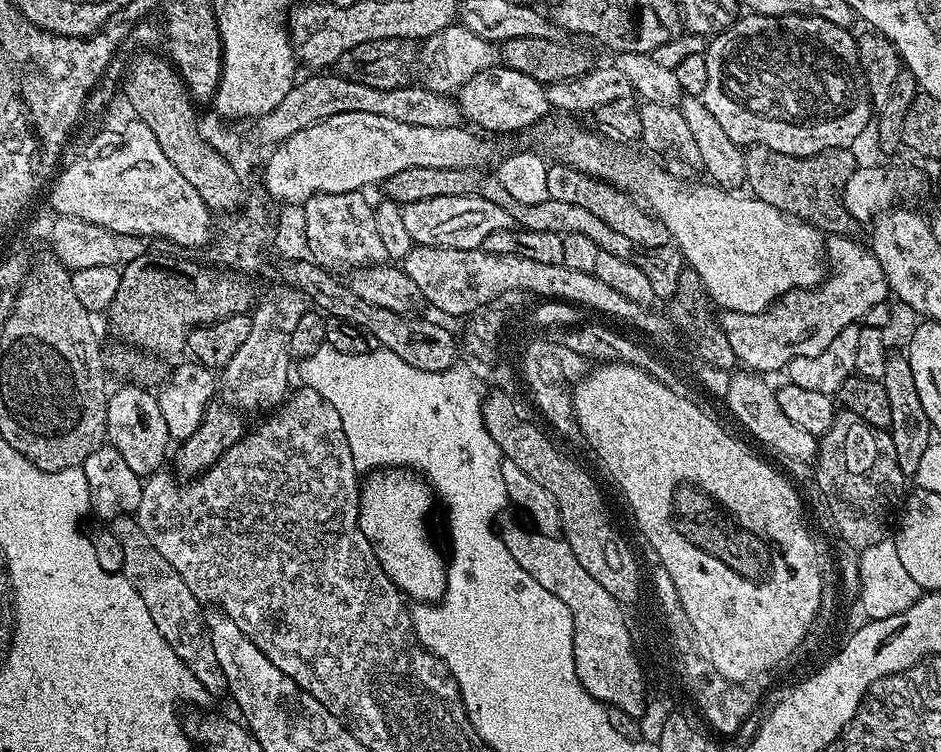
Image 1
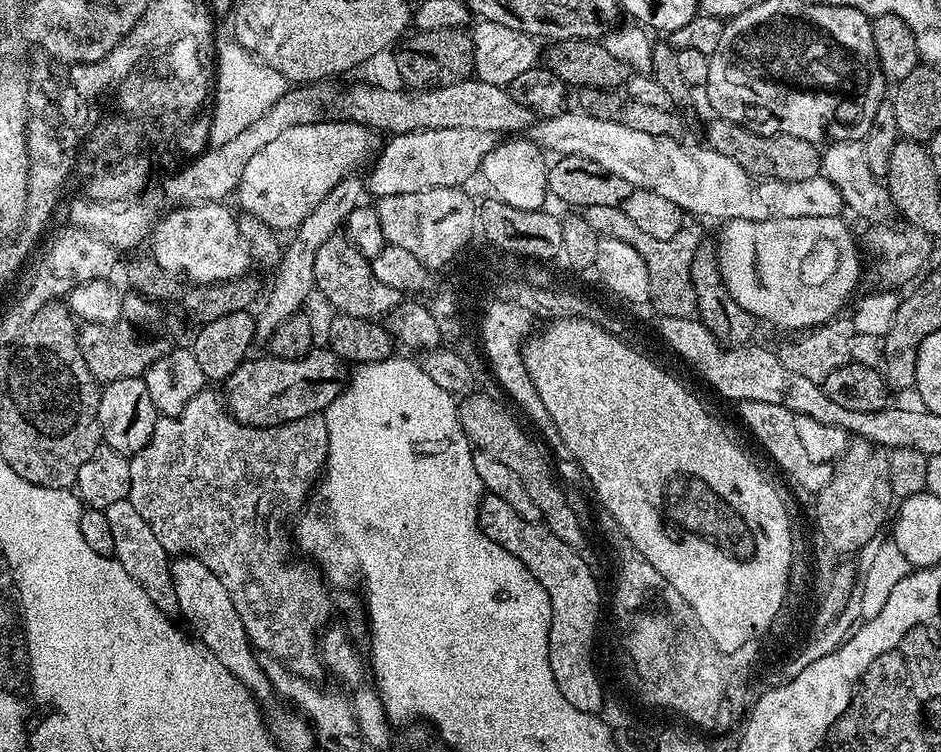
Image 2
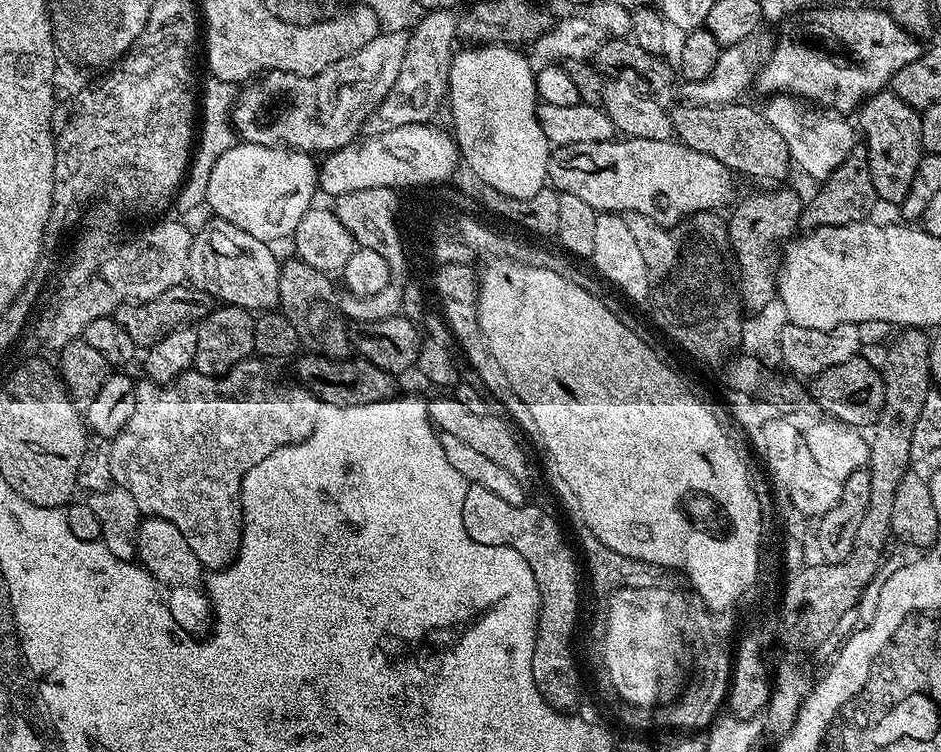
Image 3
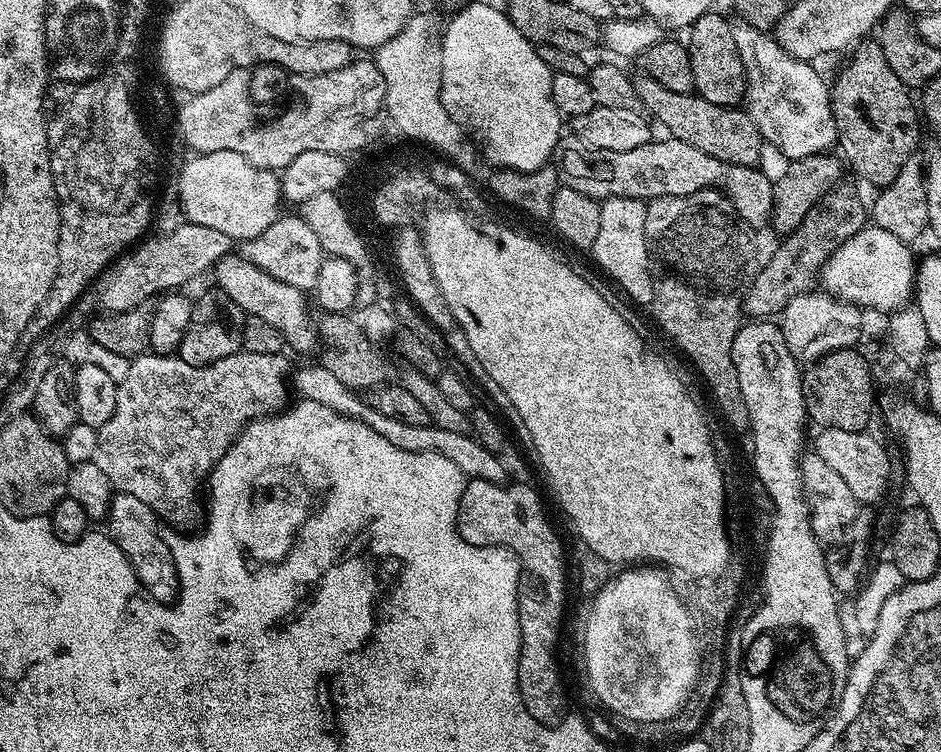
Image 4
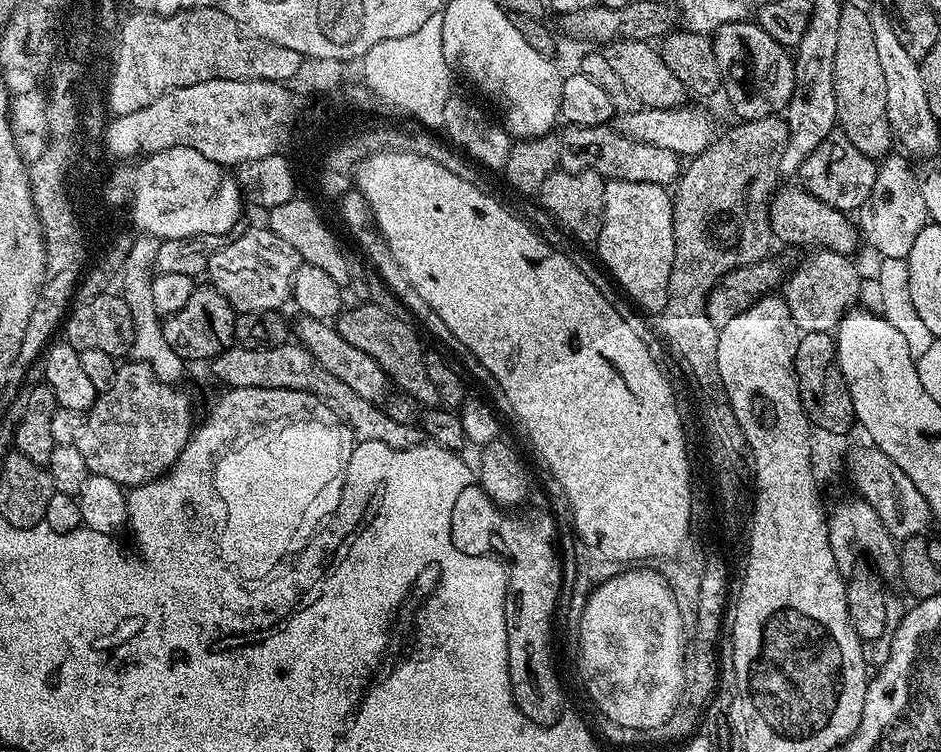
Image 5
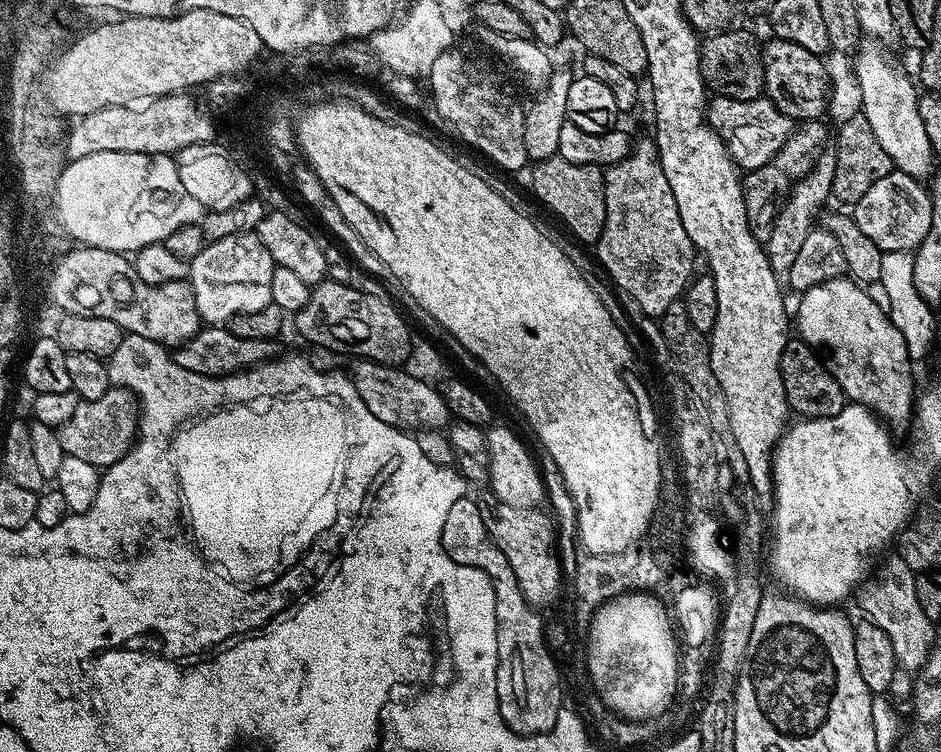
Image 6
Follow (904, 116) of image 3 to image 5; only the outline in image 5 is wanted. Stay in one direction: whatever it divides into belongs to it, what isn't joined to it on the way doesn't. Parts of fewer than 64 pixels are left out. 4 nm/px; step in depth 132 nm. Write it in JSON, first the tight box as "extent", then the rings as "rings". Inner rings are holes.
{"extent":[832,3,894,158],"rings":[[[845,3],[838,14],[838,50],[834,50],[832,81],[836,95],[836,123],[839,131],[844,133],[847,140],[854,142],[854,146],[858,146],[862,154],[873,158],[883,158],[889,155],[894,148],[894,133],[886,110],[886,77],[882,74],[882,66],[878,62],[878,50],[874,46],[872,17],[856,4]]]}

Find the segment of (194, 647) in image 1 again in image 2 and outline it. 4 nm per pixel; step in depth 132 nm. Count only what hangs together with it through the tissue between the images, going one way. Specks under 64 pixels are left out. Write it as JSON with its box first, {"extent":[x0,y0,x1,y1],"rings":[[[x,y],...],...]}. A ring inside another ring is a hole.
{"extent":[104,499,176,614],"rings":[[[128,499],[122,502],[114,502],[104,510],[107,514],[107,521],[110,527],[110,534],[113,535],[114,556],[120,561],[120,565],[150,594],[154,606],[168,614],[176,608],[176,595],[174,594],[174,582],[172,581],[172,567],[170,565],[170,554],[158,542],[154,532],[150,529],[149,523],[142,518],[135,509],[134,504]]]}

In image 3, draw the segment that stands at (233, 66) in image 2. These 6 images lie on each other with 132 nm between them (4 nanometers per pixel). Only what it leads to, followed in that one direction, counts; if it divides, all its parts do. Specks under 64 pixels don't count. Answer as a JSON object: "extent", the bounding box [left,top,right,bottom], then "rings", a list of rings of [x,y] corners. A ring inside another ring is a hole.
{"extent":[174,79,238,212],"rings":[[[209,79],[209,84],[202,88],[202,111],[198,116],[198,143],[195,145],[192,158],[180,185],[174,201],[174,208],[180,212],[192,212],[199,204],[203,205],[208,198],[208,183],[210,174],[214,170],[214,162],[226,154],[232,145],[237,143],[238,137],[232,123],[232,110],[238,99],[238,92],[231,84],[224,80]]]}

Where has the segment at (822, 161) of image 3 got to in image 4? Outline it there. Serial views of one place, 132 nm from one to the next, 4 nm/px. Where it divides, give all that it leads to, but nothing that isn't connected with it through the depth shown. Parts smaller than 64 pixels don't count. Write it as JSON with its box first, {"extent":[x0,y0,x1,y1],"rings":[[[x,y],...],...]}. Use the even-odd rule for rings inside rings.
{"extent":[731,18,836,162],"rings":[[[736,18],[731,21],[732,25],[732,33],[734,34],[734,46],[738,46],[738,58],[742,58],[742,66],[744,67],[744,77],[746,79],[746,111],[748,116],[751,118],[751,120],[754,122],[754,126],[760,131],[760,137],[764,139],[765,145],[771,146],[772,144],[774,147],[777,148],[778,151],[781,152],[782,155],[785,156],[785,161],[791,162],[793,160],[801,160],[802,158],[810,158],[810,154],[818,154],[819,152],[826,152],[829,151],[833,147],[833,145],[836,144],[836,123],[834,122],[834,118],[832,117],[832,94],[830,91],[830,84],[829,81],[826,79],[823,80],[822,77],[819,76],[818,73],[815,72],[814,69],[812,69],[813,65],[809,63],[809,61],[806,60],[799,60],[798,58],[794,58],[790,54],[786,54],[786,50],[782,50],[782,46],[778,41],[776,41],[775,35],[766,33],[766,32],[759,32],[757,28],[754,26],[750,26],[750,22],[746,22],[743,20],[743,18]]]}

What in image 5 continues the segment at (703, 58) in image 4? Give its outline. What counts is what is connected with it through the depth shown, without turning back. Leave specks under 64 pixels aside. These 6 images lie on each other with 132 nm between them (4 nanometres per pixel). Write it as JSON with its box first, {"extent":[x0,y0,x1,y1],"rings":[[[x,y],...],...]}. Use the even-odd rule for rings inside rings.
{"extent":[711,19,796,121],"rings":[[[747,19],[735,20],[711,33],[714,58],[720,71],[723,95],[728,95],[728,100],[732,103],[733,110],[740,115],[737,117],[741,121],[757,120],[783,113],[792,98],[792,93],[796,91],[796,61],[793,53],[774,38],[770,38],[770,34],[762,30],[759,22],[748,23]]]}

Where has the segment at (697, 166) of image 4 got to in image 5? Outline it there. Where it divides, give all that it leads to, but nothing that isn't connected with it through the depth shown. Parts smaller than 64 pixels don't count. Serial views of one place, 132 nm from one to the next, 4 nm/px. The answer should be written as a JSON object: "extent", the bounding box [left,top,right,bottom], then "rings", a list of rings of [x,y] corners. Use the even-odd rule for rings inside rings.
{"extent":[559,126,862,257],"rings":[[[568,126],[565,132],[559,133],[562,142],[562,158],[560,168],[566,172],[596,172],[603,176],[605,181],[625,180],[626,182],[654,182],[665,186],[672,186],[679,181],[682,171],[681,157],[670,150],[662,150],[662,146],[650,146],[646,142],[631,140],[629,136],[624,136],[616,131],[612,126],[601,126],[591,128],[590,126]],[[802,186],[797,188],[777,187],[776,195],[768,204],[768,217],[772,235],[784,244],[816,244],[821,249],[851,257],[856,247],[861,247],[862,237],[857,225],[850,221],[849,213],[840,212],[834,206],[814,198]]]}

